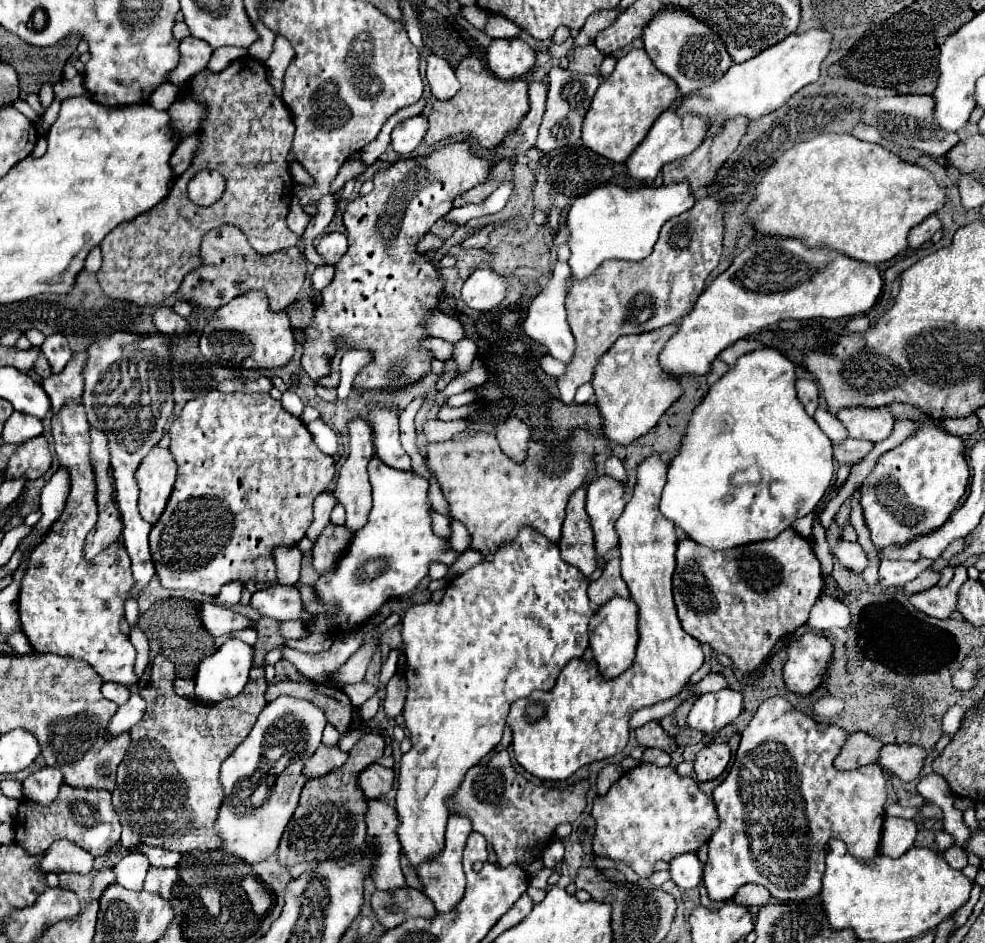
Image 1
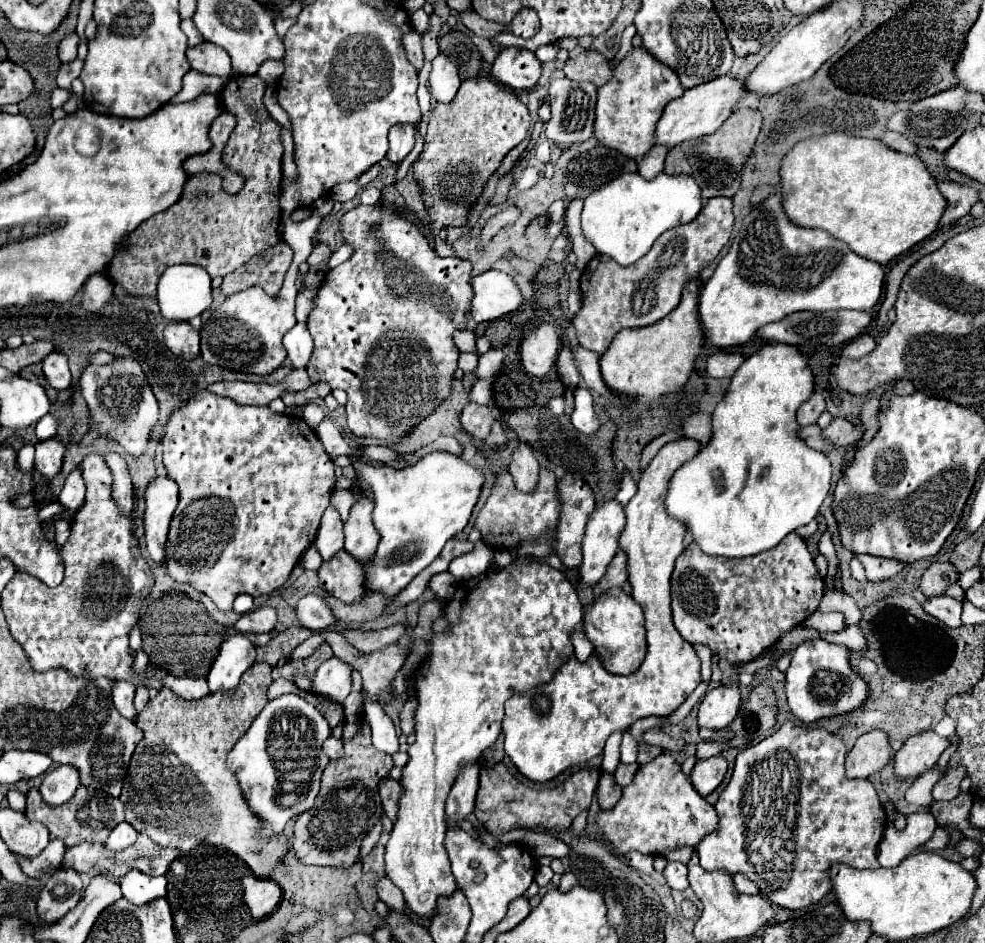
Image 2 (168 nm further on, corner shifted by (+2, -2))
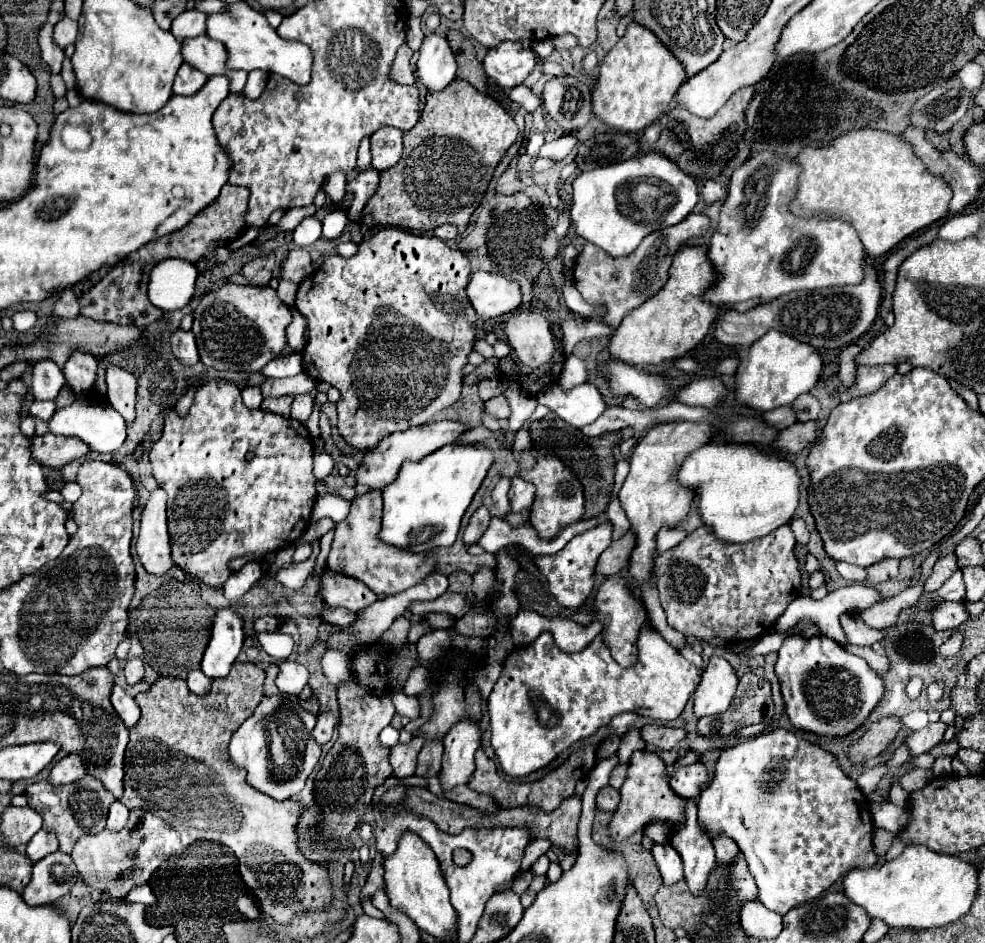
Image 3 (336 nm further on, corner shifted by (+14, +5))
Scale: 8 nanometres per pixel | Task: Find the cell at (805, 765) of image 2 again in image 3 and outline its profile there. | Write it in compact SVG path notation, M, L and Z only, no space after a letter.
M783 728L763 732L723 750L715 766L715 776L701 792L697 808L709 836L727 834L737 842L757 882L759 902L777 914L787 914L791 908L817 898L851 868L877 864L871 840L873 820L865 794L857 788L855 780L845 776L833 754Z

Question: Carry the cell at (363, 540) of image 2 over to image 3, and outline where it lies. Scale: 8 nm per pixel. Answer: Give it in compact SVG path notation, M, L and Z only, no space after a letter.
M351 514L335 524L335 538L327 556L327 568L333 574L355 578L367 584L375 594L399 594L435 572L437 558L427 552L409 552L407 548L393 548L379 540L381 516L377 514Z

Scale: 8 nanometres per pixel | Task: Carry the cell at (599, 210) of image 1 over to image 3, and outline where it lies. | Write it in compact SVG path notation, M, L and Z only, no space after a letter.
M649 150L625 162L581 172L573 180L573 206L569 214L581 238L597 244L609 256L621 258L629 256L647 234L685 220L697 200L697 182L685 176L667 156Z

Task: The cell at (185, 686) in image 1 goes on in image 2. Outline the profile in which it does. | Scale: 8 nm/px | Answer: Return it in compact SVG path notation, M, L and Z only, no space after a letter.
M99 453L85 455L81 463L81 473L87 485L87 495L79 511L71 521L71 535L65 545L59 547L59 557L65 567L65 577L59 587L45 587L41 579L33 579L33 575L15 573L13 579L1 593L1 607L7 617L9 631L13 639L23 647L35 671L47 671L51 667L63 667L75 677L109 677L115 681L129 681L135 687L141 683L149 685L151 681L159 681L161 687L169 687L181 699L201 699L209 693L207 681L203 677L173 677L171 673L159 673L161 669L147 673L133 671L133 655L129 649L129 631L139 619L141 601L151 593L153 573L141 557L137 539L133 535L131 515L121 515L111 499L111 469L103 461Z

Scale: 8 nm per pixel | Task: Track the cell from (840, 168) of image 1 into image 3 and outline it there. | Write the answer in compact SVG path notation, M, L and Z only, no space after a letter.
M873 128L851 130L847 134L841 134L829 146L805 148L797 156L797 162L803 166L803 172L799 178L799 192L791 202L789 210L801 218L819 216L849 220L857 230L859 240L863 242L863 248L869 258L879 258L891 252L901 240L905 240L917 230L935 224L949 212L949 200L953 196L949 184L941 176L933 176L925 168L921 158L913 154L911 144L901 134L891 134Z

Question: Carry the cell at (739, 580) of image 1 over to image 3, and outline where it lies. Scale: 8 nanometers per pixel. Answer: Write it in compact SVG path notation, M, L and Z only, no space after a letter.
M785 524L785 528L777 528L773 536L763 536L761 540L751 540L749 544L721 544L721 540L713 540L713 532L709 532L709 528L697 528L683 544L655 558L653 572L657 576L659 598L667 614L667 624L681 634L699 638L711 646L715 636L745 640L767 634L801 588L801 572L793 548L795 536L789 524Z

